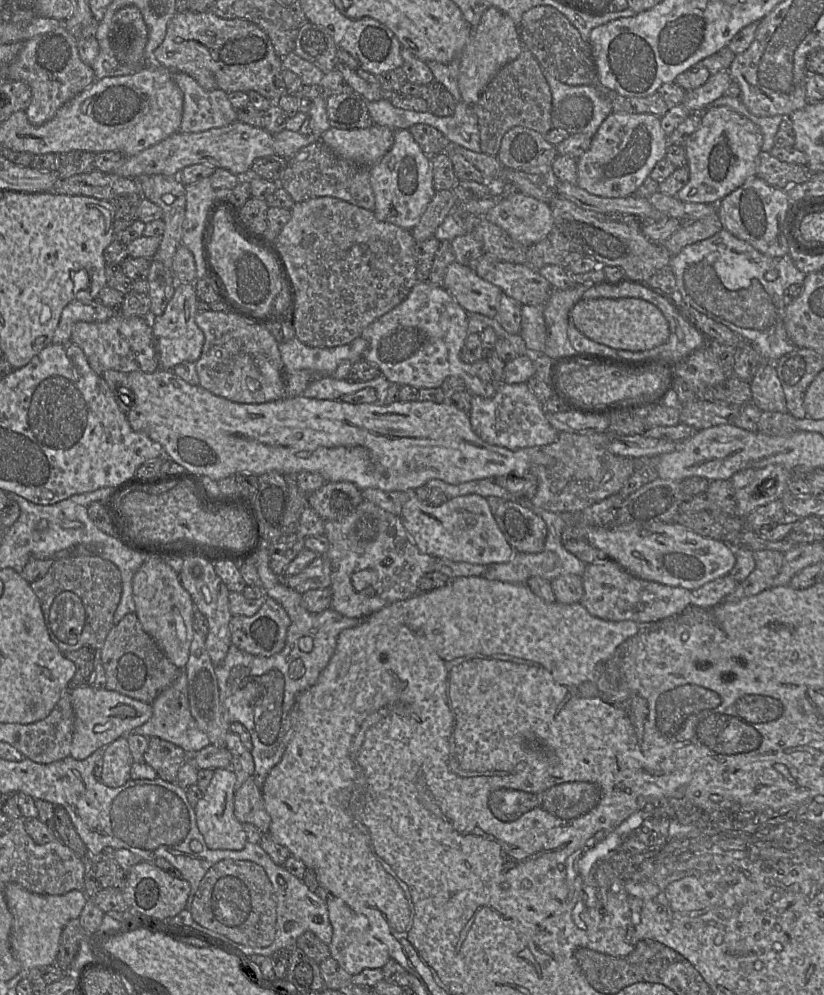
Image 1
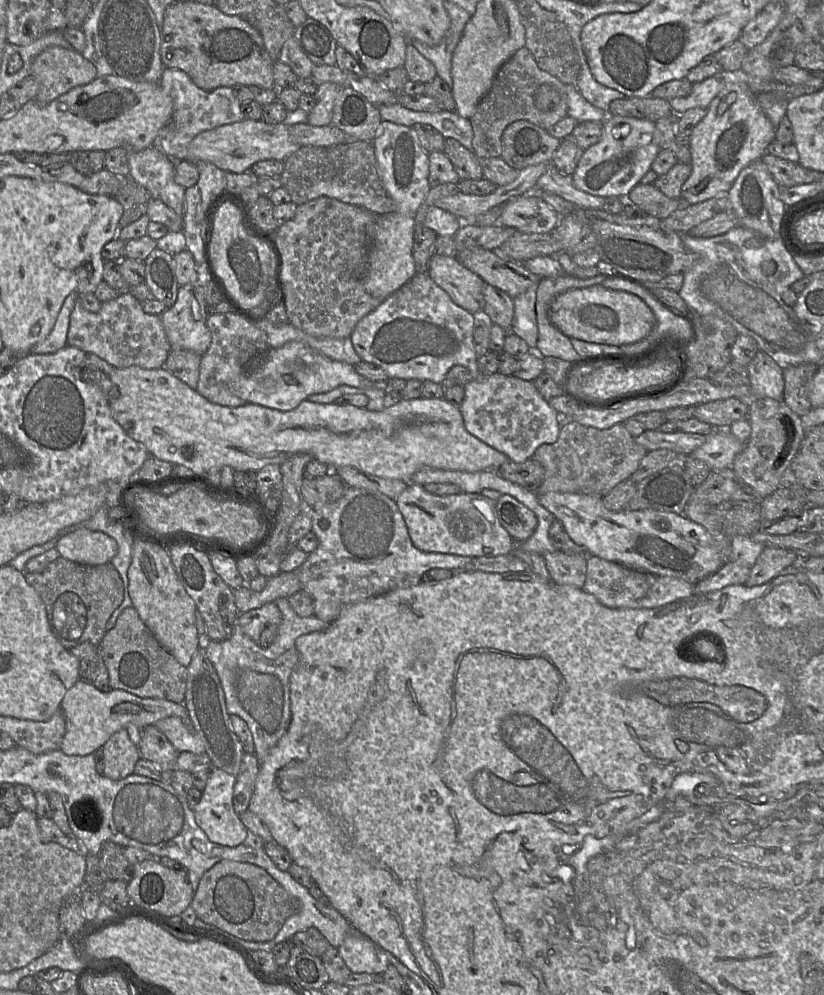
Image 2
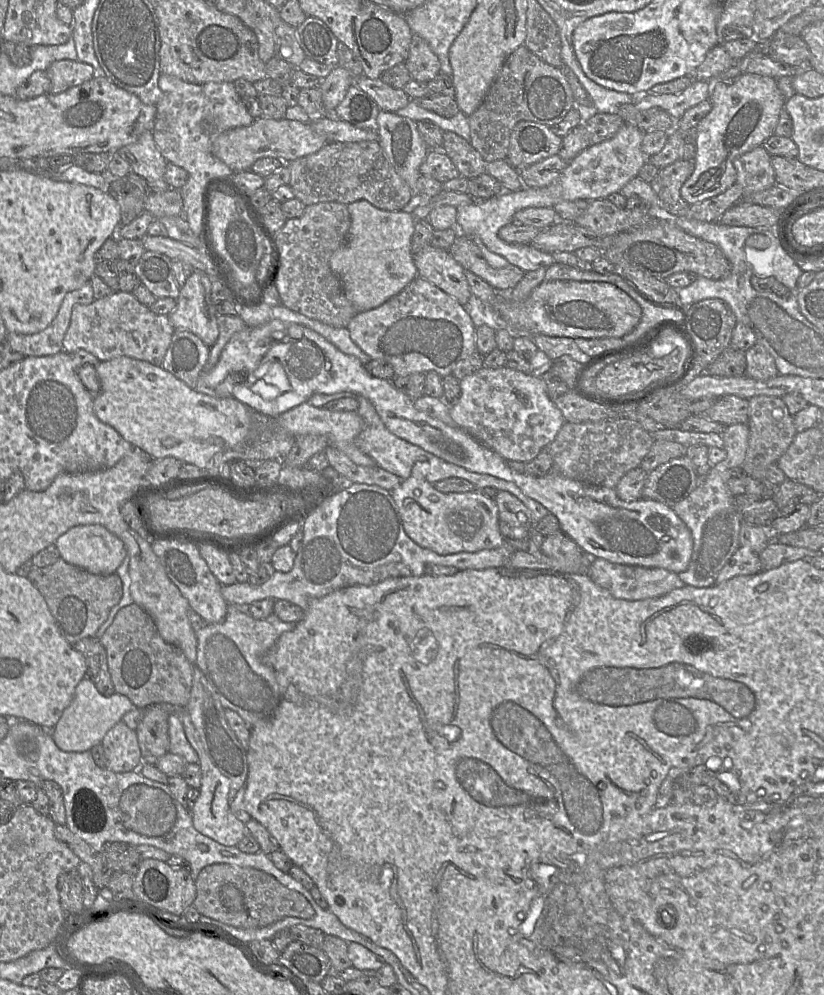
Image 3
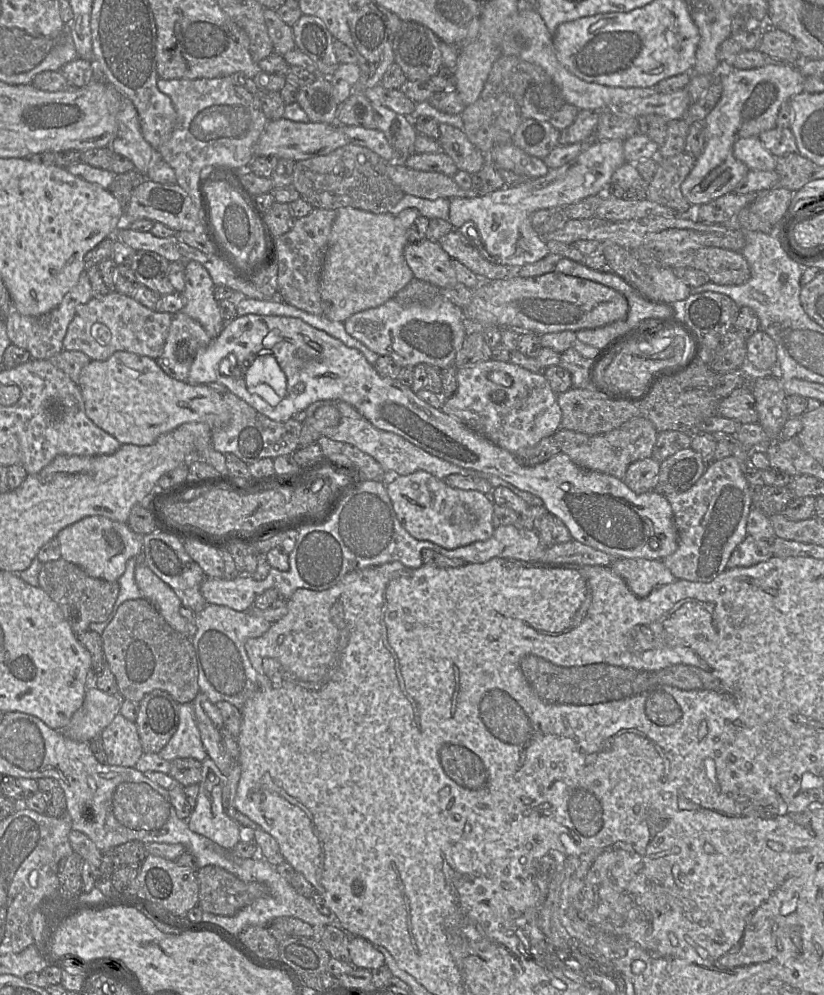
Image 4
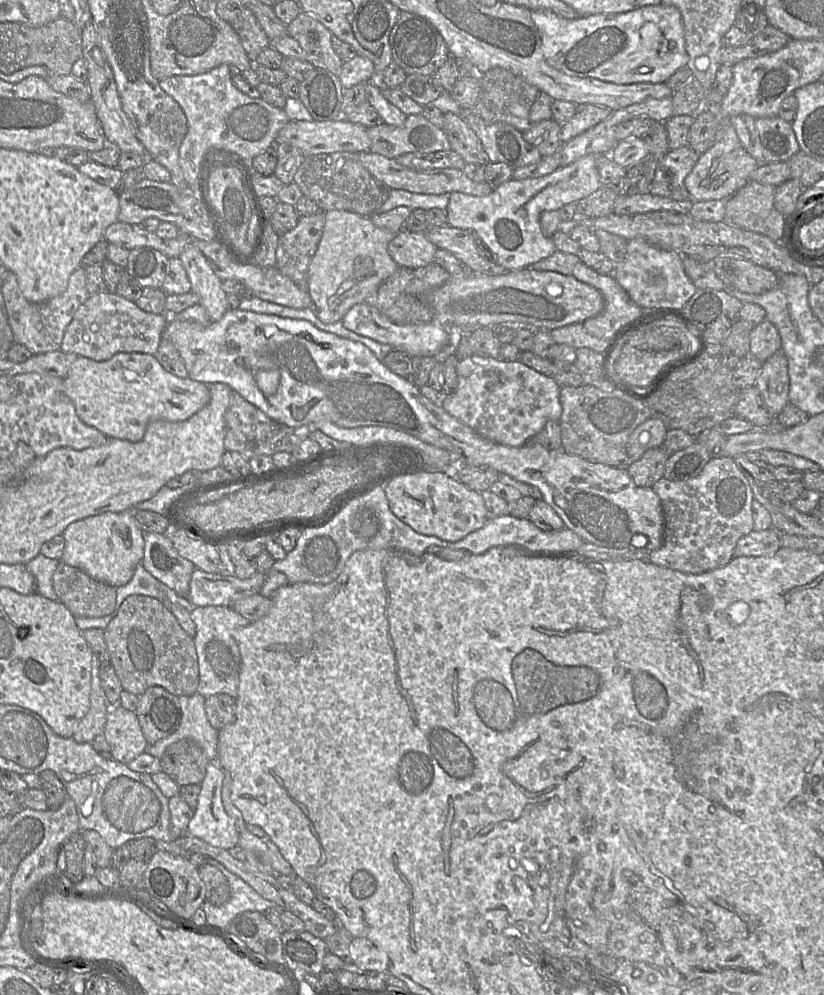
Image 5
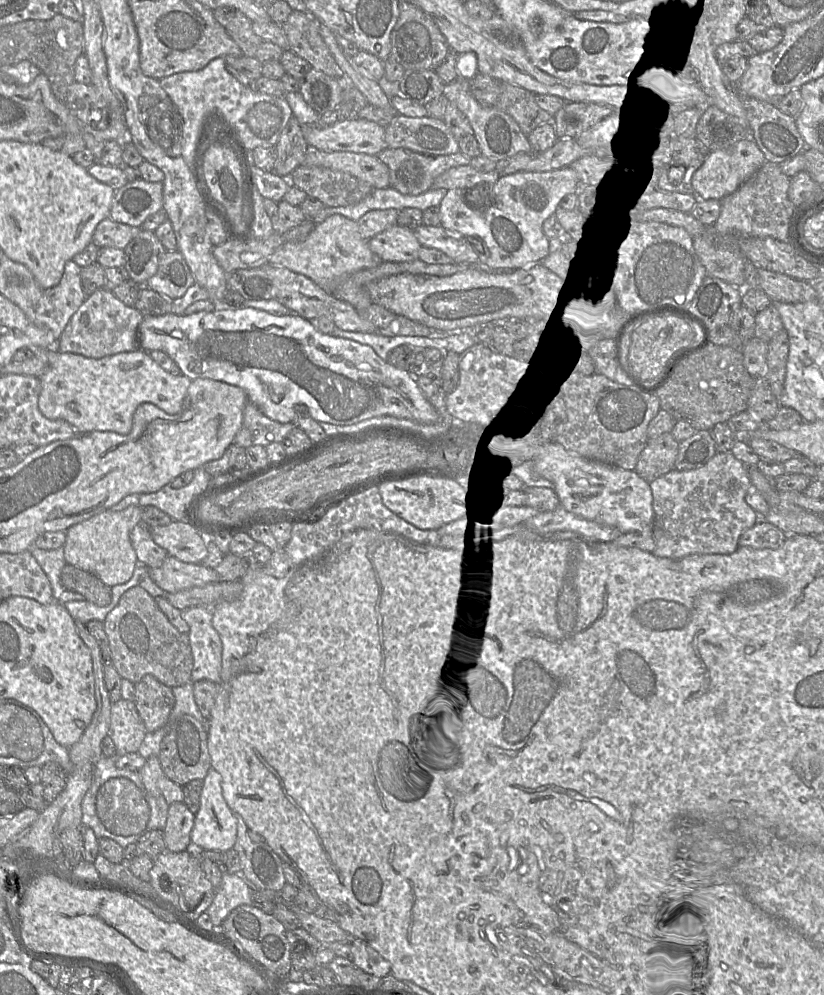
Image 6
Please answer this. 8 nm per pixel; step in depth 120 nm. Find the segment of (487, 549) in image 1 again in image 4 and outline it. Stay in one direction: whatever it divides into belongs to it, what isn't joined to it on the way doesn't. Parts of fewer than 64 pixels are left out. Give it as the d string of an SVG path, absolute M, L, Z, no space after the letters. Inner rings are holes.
M418 470L411 474L391 475L386 483L396 517L407 532L418 540L430 541L452 550L492 537L494 502L480 491L448 486L444 480Z

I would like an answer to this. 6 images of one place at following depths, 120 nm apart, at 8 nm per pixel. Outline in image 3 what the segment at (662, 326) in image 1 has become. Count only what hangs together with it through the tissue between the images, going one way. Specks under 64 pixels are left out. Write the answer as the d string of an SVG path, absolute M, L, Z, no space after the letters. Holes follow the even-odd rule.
M543 281L521 302L512 301L509 292L499 292L490 306L513 328L572 339L619 338L632 332L642 317L641 306L623 290L607 282Z

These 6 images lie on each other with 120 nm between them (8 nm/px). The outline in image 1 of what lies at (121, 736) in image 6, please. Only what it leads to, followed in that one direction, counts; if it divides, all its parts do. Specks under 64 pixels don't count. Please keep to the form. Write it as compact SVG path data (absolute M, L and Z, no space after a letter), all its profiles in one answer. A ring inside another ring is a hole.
M126 736L119 737L110 743L101 758L103 761L100 781L110 787L118 788L131 779L132 758Z

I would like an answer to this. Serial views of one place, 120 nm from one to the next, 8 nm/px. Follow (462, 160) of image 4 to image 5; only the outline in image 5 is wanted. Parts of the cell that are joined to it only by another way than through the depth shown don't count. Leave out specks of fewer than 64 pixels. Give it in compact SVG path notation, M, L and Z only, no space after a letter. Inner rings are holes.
M451 112L443 114L443 117L442 129L453 151L461 155L466 163L486 165L490 162L476 133L461 117Z

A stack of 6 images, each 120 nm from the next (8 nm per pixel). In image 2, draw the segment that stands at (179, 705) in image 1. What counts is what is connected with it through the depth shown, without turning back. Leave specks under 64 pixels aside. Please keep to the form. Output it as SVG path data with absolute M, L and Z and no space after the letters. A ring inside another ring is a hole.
M168 717L157 721L154 726L159 729L179 752L202 754L205 745L188 721L179 717Z

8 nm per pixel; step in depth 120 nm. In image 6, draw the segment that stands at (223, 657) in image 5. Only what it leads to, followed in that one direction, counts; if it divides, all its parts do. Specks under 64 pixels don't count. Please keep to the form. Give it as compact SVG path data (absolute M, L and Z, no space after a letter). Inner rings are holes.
M212 607L185 609L182 611L182 617L190 627L188 636L193 655L191 682L210 680L219 684L223 645L212 624Z

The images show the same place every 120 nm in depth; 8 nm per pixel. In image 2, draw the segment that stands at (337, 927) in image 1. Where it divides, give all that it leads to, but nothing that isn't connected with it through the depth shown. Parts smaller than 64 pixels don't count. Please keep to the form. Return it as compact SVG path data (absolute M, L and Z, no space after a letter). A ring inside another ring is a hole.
M355 928L349 931L338 952L351 973L381 976L389 966L386 951Z

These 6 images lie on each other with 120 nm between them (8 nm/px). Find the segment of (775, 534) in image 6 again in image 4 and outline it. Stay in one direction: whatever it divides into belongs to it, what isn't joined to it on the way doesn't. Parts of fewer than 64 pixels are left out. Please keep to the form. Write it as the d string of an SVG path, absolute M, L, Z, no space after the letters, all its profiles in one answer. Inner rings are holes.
M747 535L732 552L727 569L753 566L769 560L772 556L771 541Z

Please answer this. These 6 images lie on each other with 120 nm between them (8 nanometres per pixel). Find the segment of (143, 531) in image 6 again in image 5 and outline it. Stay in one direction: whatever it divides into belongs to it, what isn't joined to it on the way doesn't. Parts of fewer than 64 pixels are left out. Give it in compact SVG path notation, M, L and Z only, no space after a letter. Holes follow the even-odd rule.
M143 532L143 567L156 579L175 591L178 599L188 597L190 580L196 566L180 556L165 534Z

